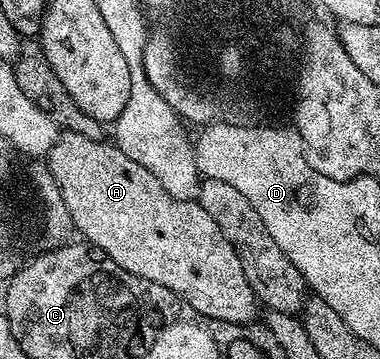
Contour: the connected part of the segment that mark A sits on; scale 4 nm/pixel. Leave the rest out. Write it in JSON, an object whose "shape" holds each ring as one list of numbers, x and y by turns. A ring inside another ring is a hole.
{"shape":[[71,130,65,131,57,140,56,144,51,148,48,161,48,172,53,176,60,188,60,194,66,205,66,211,70,217,70,225,76,231,79,230,81,237,87,243,99,246,103,252,109,256,113,262,118,264,120,268,124,268,133,274,144,276,144,280,156,280,156,284,164,284,164,288,172,288,172,292,176,292,176,296,180,296,185,302,194,309,195,314,206,320,230,321,239,328,248,322,253,322,259,317,259,303,254,296,254,290,248,284,248,276,244,276,244,268,240,256,236,252,236,248,224,236,224,232,220,232,220,224,216,224,216,220,212,220,212,216,208,216,208,212,204,212,204,208,197,200,189,202,188,200,180,200,176,196,172,196,168,192,164,192,164,188,160,184,160,180,156,180,156,176,152,176,152,172,148,172,148,168,144,168,136,160,128,160,128,156,124,156,124,152,120,152,120,148,110,140,97,142,96,140,88,140,88,136,80,136]]}

